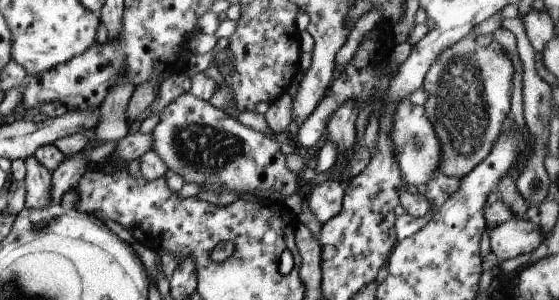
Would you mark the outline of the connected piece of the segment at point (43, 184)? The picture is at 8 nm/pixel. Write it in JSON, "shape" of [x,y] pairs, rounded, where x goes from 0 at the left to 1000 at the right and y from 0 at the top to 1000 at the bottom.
{"shape":[[[57,520],[43,533],[45,673],[43,693],[72,697],[88,683],[88,570]]]}

